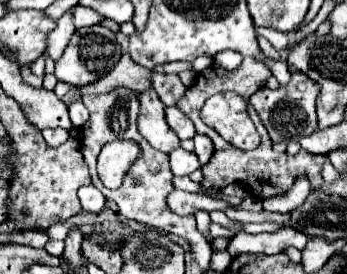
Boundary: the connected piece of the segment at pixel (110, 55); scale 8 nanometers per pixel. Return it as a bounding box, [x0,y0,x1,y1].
[56,26,120,86]

